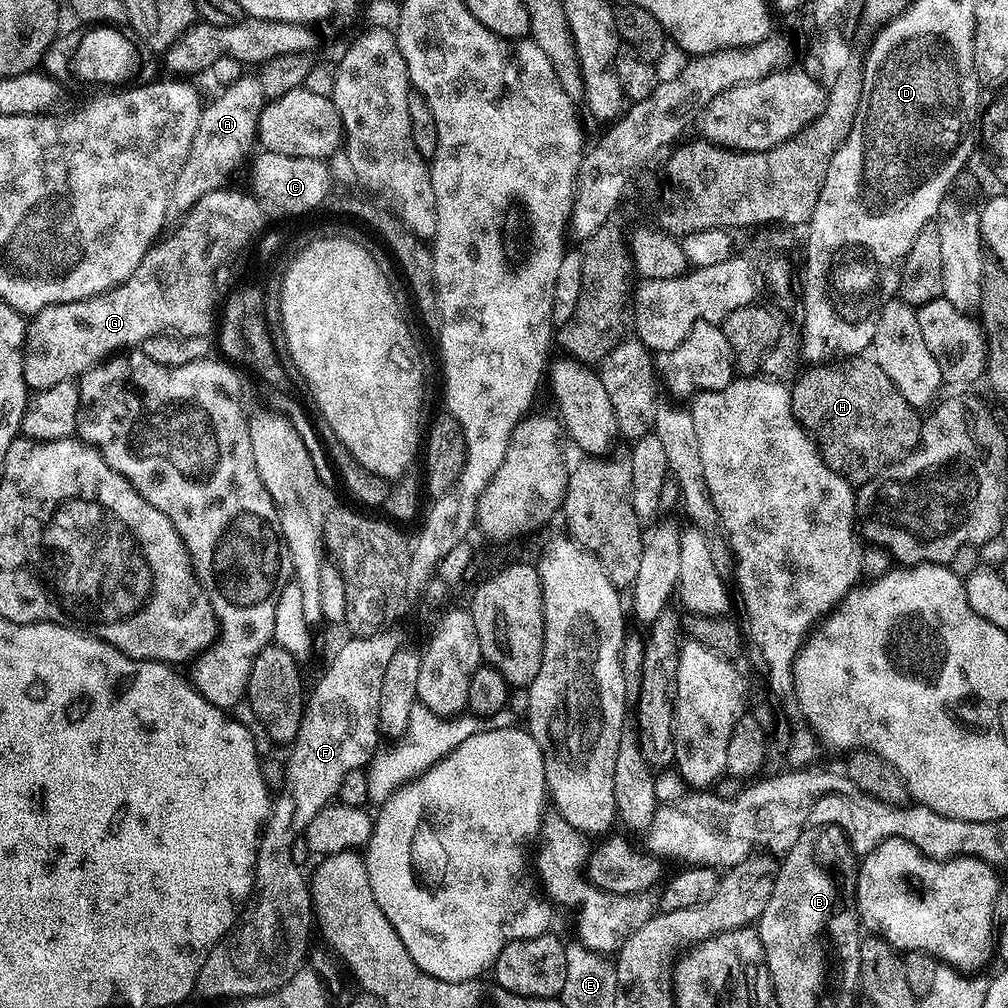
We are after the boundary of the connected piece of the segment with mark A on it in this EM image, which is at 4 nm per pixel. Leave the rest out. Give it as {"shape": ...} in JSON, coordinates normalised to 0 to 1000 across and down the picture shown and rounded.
{"shape":[[[243,73],[236,76],[231,83],[221,84],[217,88],[218,92],[210,100],[203,102],[198,109],[196,117],[196,129],[192,129],[192,141],[188,145],[188,153],[185,157],[185,165],[181,165],[181,173],[173,181],[171,189],[171,202],[179,205],[179,208],[186,208],[196,200],[196,196],[210,194],[213,187],[218,186],[226,171],[249,149],[250,143],[255,142],[254,121],[261,109],[264,96],[260,89],[260,81],[257,74]]]}

